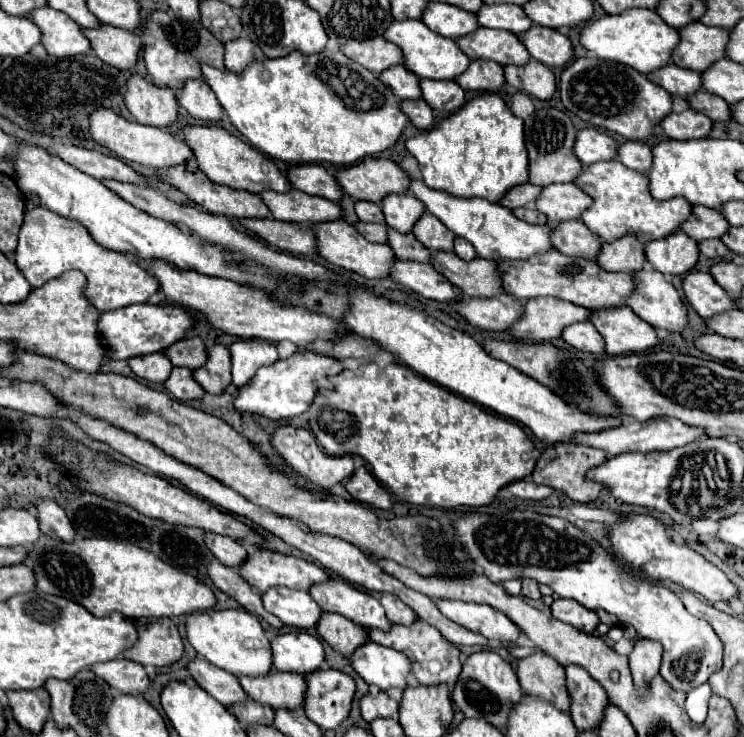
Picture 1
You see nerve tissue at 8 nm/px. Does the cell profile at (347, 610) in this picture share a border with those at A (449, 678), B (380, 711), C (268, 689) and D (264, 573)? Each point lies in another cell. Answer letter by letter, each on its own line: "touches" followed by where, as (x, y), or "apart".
A: touches (382, 630)
B: apart
C: apart
D: touches (319, 583)

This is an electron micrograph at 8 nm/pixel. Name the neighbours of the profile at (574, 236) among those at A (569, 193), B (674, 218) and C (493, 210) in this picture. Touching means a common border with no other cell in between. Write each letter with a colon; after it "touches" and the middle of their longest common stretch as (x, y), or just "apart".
A: touches (567, 219)
B: touches (591, 230)
C: touches (553, 237)

